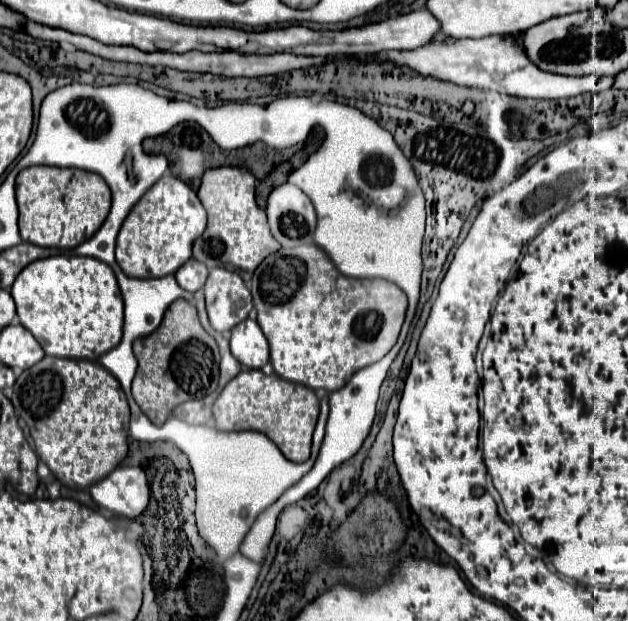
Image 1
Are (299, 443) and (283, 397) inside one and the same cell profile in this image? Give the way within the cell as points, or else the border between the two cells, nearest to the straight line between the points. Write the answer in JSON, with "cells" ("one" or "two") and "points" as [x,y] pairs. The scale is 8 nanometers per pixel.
{"cells":"one","points":[[283,432],[281,424]]}

